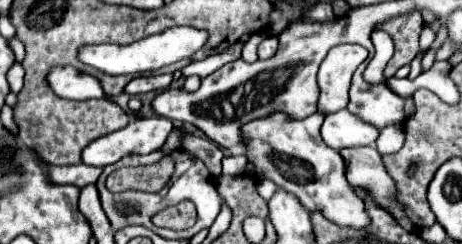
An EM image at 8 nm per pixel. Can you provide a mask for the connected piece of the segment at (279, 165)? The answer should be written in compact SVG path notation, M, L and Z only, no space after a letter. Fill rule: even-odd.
M284 113L254 119L242 129L244 157L256 167L258 177L274 181L284 191L294 193L308 211L322 211L326 219L348 225L366 227L368 215L364 201L356 197L344 177L344 159L338 151L327 147L320 136L324 117L314 113L306 119L290 119Z

